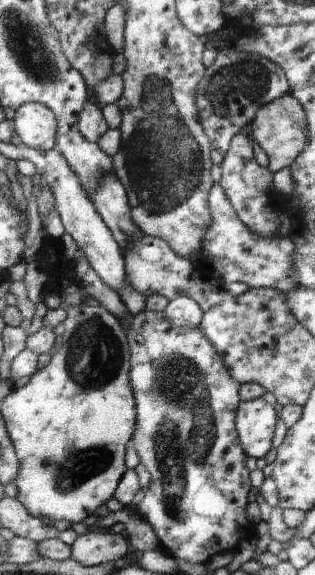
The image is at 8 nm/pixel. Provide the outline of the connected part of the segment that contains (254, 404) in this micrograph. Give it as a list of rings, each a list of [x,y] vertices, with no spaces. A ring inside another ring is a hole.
[[[262,397],[246,401],[235,418],[240,444],[249,457],[262,459],[272,449],[272,435],[276,425],[274,407]]]

